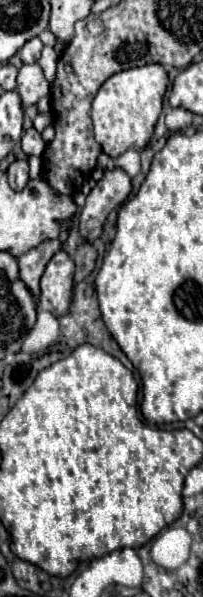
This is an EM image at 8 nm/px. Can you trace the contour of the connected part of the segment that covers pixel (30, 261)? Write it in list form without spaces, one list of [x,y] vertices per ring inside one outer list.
[[[46,240],[40,246],[32,248],[30,252],[22,254],[18,258],[18,266],[20,266],[20,280],[26,284],[26,288],[30,290],[34,302],[38,304],[38,284],[42,278],[42,272],[46,268],[46,264],[50,262],[50,258],[60,250],[60,240]]]

